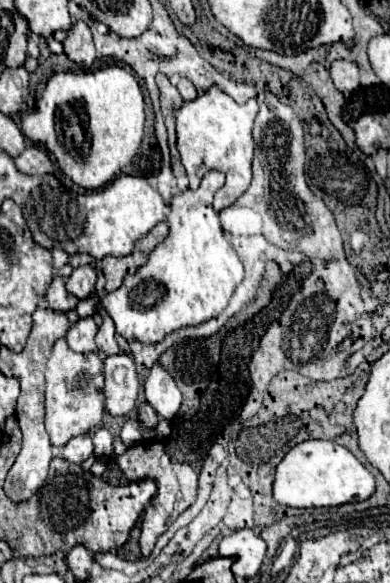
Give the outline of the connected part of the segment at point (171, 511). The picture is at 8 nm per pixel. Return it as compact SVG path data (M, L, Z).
M142 441L130 449L126 449L124 455L116 457L122 473L126 475L128 481L134 479L152 479L158 487L156 495L145 507L142 517L142 527L140 535L140 549L144 557L148 557L156 545L156 539L168 529L168 521L174 521L182 511L188 509L188 505L196 499L196 489L198 489L198 473L186 465L186 463L176 463L172 461L164 445L160 441Z

